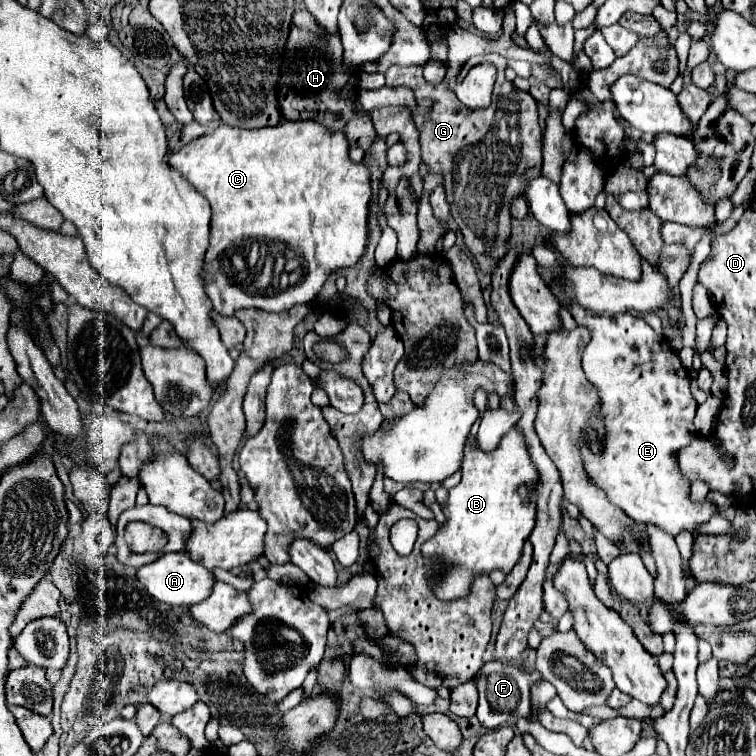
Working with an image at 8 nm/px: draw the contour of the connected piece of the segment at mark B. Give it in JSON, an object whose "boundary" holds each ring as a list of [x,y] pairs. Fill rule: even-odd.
{"boundary":[[[510,428],[492,452],[480,450],[478,444],[466,443],[466,460],[462,464],[462,480],[448,490],[444,516],[446,522],[438,534],[422,544],[422,554],[444,558],[450,568],[436,580],[434,592],[440,600],[466,596],[472,580],[480,572],[502,568],[510,572],[522,556],[522,546],[536,524],[536,486],[538,470],[532,464],[524,434]],[[518,486],[528,486],[530,494],[522,500]]]}

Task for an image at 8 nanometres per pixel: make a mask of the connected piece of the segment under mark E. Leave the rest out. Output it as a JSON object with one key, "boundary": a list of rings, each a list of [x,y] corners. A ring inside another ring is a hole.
{"boundary":[[[566,300],[562,302],[562,306],[572,314],[576,324],[590,328],[592,338],[584,348],[582,366],[586,378],[598,388],[602,400],[602,418],[608,428],[606,446],[602,448],[600,454],[592,454],[588,448],[582,450],[586,472],[606,492],[608,500],[620,506],[634,522],[652,524],[670,536],[676,536],[684,530],[690,532],[692,536],[698,536],[698,528],[704,526],[716,514],[716,506],[708,498],[702,502],[694,502],[690,498],[690,480],[684,478],[676,460],[678,452],[690,446],[692,440],[698,436],[692,424],[698,404],[692,398],[688,370],[680,364],[678,354],[668,346],[668,340],[664,342],[664,338],[658,336],[640,316],[634,314],[598,316],[596,312],[582,308],[574,300]]]}

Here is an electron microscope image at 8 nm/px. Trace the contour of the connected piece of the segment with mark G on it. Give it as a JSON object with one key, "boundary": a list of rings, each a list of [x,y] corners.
{"boundary":[[[394,66],[394,68],[388,68],[388,70],[384,72],[384,76],[386,76],[386,84],[388,84],[388,86],[406,84],[406,86],[410,86],[410,88],[414,90],[414,94],[416,94],[416,98],[418,98],[418,106],[412,108],[412,118],[414,118],[416,128],[420,130],[422,160],[430,166],[430,172],[440,172],[440,174],[444,176],[444,188],[446,188],[450,212],[452,212],[452,216],[454,216],[454,220],[456,220],[456,224],[458,224],[458,228],[460,228],[460,234],[462,234],[462,238],[464,238],[464,244],[466,244],[466,248],[470,250],[472,258],[476,258],[478,268],[480,268],[484,274],[492,274],[492,272],[496,270],[498,262],[500,262],[500,260],[504,258],[504,254],[506,254],[506,244],[508,244],[510,228],[512,228],[512,226],[510,226],[510,218],[512,218],[512,216],[510,216],[510,204],[512,204],[512,200],[514,200],[516,196],[524,196],[526,184],[528,184],[534,176],[540,176],[540,168],[542,168],[542,132],[540,132],[540,124],[538,124],[538,106],[536,106],[534,98],[532,98],[528,92],[520,92],[520,90],[512,88],[508,94],[494,98],[492,104],[490,104],[488,108],[484,108],[484,110],[470,110],[470,108],[466,108],[456,96],[450,96],[452,92],[446,88],[444,82],[438,84],[438,86],[426,84],[426,80],[422,78],[422,68],[402,68],[402,66]]]}

